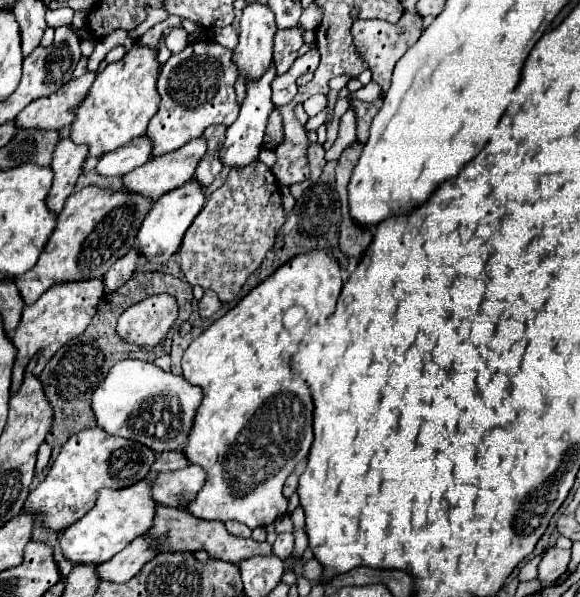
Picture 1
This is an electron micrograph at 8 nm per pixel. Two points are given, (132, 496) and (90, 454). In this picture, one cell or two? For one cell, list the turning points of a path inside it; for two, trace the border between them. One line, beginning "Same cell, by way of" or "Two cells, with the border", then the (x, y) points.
Two cells, with the border (65, 529), (80, 520), (82, 516), (85, 516), (95, 506), (97, 495), (102, 488), (124, 489), (151, 475)

